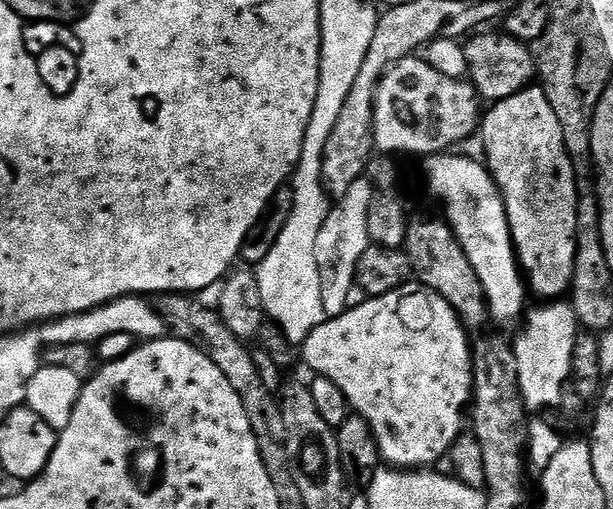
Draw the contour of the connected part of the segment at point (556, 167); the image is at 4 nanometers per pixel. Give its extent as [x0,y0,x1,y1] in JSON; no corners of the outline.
[482,86,576,298]

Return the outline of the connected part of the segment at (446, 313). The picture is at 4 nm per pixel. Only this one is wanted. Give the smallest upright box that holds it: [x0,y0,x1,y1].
[302,286,472,470]

